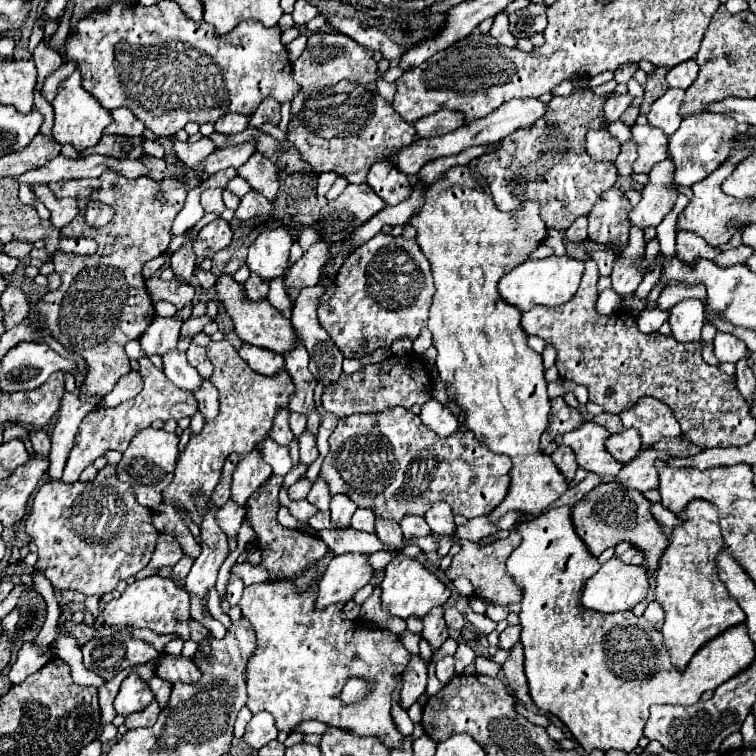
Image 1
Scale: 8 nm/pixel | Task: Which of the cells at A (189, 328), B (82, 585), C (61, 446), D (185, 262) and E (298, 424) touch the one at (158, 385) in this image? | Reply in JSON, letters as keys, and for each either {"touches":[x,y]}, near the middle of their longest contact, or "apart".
{"A":"apart","B":{"touches":[68,483]},"C":{"touches":[74,440]},"D":"apart","E":"apart"}

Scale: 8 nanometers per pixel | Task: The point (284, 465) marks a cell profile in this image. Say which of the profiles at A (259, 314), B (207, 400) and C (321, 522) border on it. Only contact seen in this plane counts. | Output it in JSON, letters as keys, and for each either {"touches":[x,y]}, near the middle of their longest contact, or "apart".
{"A":"apart","B":"apart","C":"apart"}

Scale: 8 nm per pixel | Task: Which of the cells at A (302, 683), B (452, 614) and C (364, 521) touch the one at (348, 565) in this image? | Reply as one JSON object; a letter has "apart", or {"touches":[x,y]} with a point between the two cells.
{"A":{"touches":[327,606]},"B":"apart","C":"apart"}

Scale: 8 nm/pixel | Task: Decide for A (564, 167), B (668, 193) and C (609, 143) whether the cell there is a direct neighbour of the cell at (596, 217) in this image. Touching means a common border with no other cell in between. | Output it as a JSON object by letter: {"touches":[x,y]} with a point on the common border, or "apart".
{"A":{"touches":[598,199]},"B":{"touches":[628,216]},"C":"apart"}

